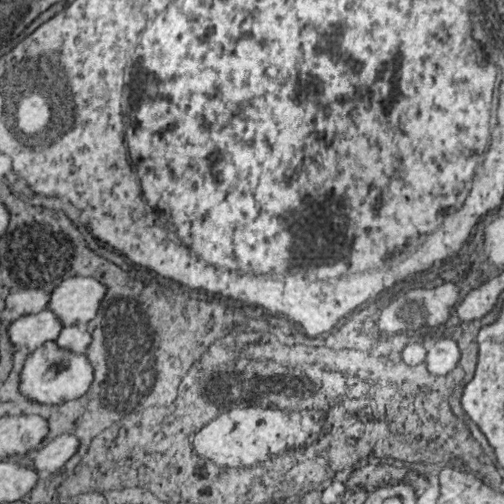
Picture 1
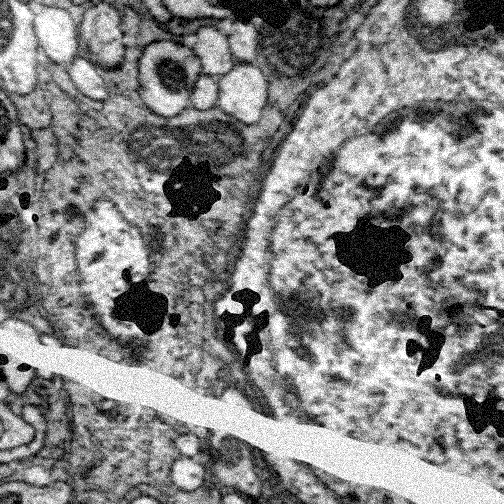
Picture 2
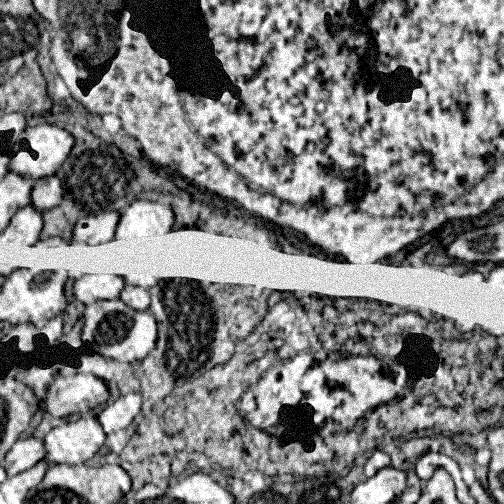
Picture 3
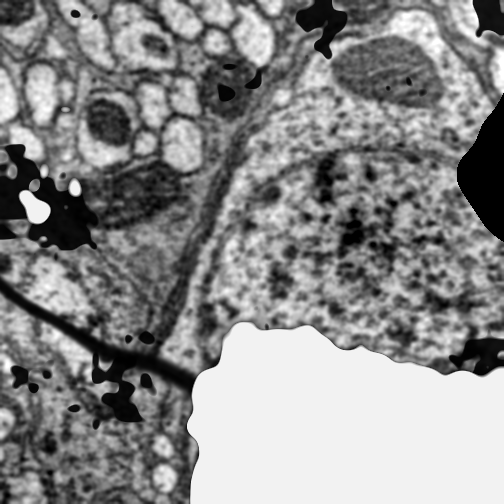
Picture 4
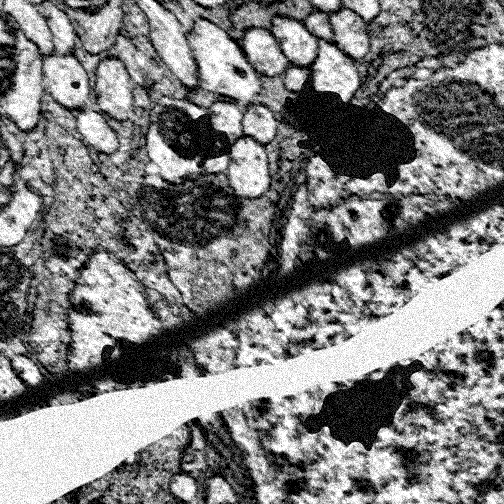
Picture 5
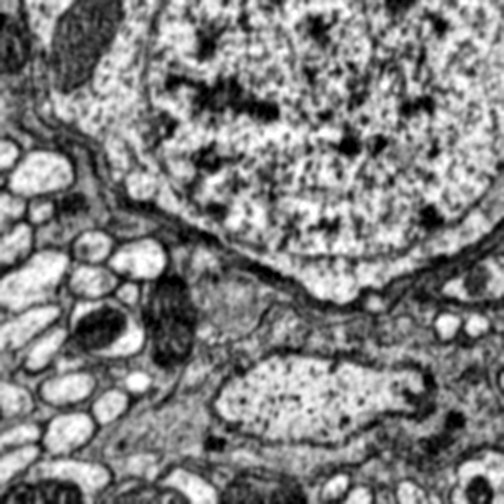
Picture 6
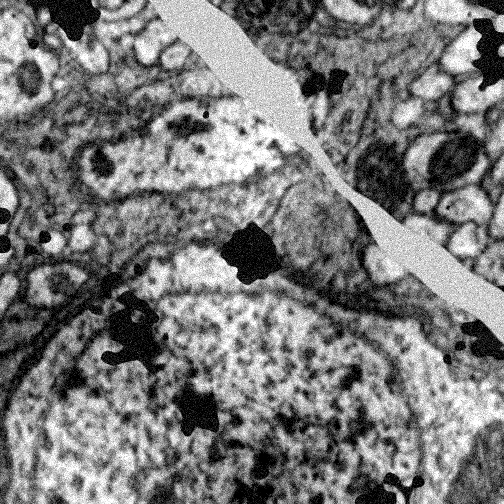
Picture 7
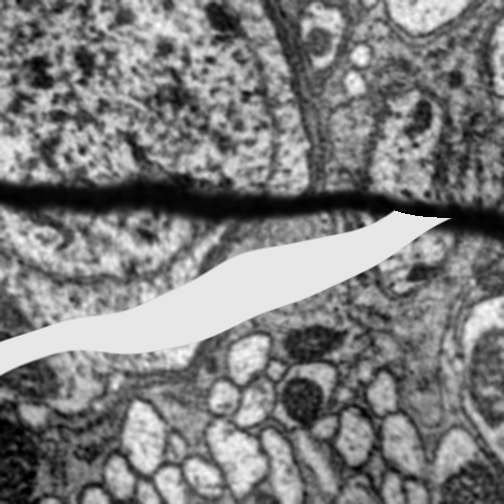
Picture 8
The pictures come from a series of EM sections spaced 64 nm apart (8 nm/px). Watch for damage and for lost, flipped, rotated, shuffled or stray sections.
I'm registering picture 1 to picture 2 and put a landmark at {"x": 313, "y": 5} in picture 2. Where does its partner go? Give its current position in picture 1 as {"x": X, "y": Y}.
{"x": 11, "y": 232}

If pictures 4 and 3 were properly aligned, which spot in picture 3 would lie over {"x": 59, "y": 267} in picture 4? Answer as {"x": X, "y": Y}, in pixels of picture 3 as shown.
{"x": 255, "y": 391}

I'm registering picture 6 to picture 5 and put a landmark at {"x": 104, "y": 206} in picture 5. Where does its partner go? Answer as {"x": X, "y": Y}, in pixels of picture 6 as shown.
{"x": 171, "y": 402}

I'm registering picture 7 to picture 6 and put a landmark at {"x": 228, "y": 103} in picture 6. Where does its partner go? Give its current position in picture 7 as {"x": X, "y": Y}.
{"x": 338, "y": 423}

